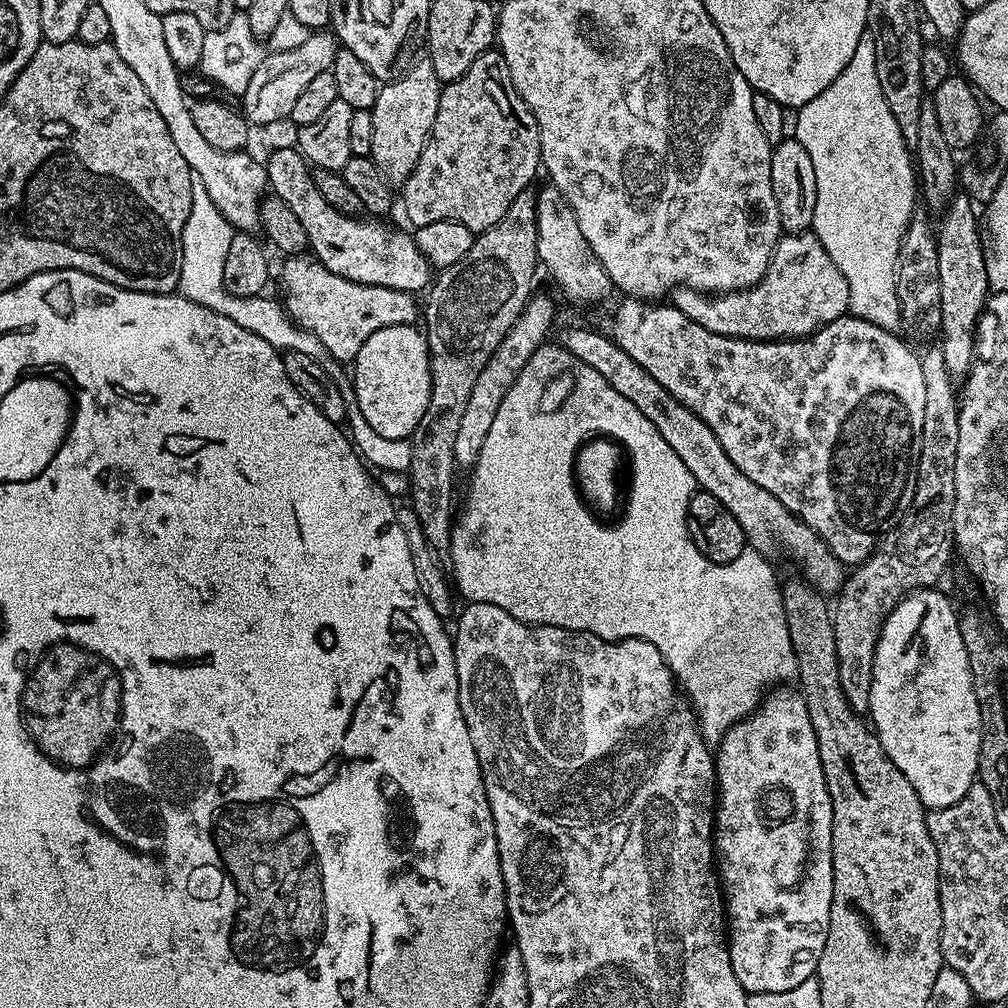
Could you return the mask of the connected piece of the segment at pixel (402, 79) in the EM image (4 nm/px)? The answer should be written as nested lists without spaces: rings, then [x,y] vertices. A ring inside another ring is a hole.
[[[420,58],[413,68],[406,68],[381,83],[378,98],[370,110],[374,118],[372,161],[393,186],[403,185],[410,178],[414,166],[418,166],[418,158],[426,146],[434,118],[438,114],[442,91],[442,81],[438,74],[434,74],[434,66],[427,58]]]

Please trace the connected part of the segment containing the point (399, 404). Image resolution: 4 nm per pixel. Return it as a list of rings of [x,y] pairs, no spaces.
[[[399,324],[375,331],[352,361],[356,398],[362,414],[385,438],[409,439],[429,406],[431,356],[427,335],[417,325]]]

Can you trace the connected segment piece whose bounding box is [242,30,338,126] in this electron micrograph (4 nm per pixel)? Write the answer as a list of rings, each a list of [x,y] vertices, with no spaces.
[[[316,30],[291,46],[293,48],[284,48],[281,52],[270,53],[269,56],[267,53],[261,59],[258,70],[250,74],[250,86],[246,86],[242,97],[242,103],[244,103],[242,111],[249,125],[276,124],[279,120],[287,121],[294,110],[294,101],[297,100],[298,94],[302,94],[303,88],[317,74],[331,69],[336,57],[338,41],[331,31]]]

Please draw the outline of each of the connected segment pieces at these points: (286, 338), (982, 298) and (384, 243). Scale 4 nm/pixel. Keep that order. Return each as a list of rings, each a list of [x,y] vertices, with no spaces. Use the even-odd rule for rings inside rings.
[[[199,178],[193,179],[190,218],[186,218],[186,226],[182,230],[182,270],[180,271],[179,295],[186,297],[190,302],[198,302],[198,306],[206,306],[210,310],[230,318],[230,322],[238,322],[238,326],[242,326],[242,330],[250,330],[250,334],[258,334],[258,338],[266,338],[266,342],[270,342],[270,346],[274,346],[281,354],[301,352],[315,360],[329,356],[326,346],[322,346],[322,342],[318,342],[316,335],[292,321],[287,311],[280,310],[277,316],[272,316],[272,304],[270,301],[264,300],[265,298],[235,296],[226,290],[222,270],[226,266],[226,254],[230,251],[230,238],[233,231],[232,223],[221,214],[218,206],[214,206],[214,202],[210,202],[210,194],[206,194],[206,186],[202,186]]]
[[[957,194],[952,197],[944,216],[938,220],[936,232],[936,249],[938,250],[938,279],[942,285],[942,322],[940,332],[944,341],[939,341],[942,356],[946,358],[946,370],[954,378],[967,377],[972,368],[976,354],[976,324],[980,321],[990,295],[988,279],[986,278],[986,244],[982,232],[976,229],[976,212],[974,201],[967,194]]]
[[[295,147],[274,149],[266,159],[266,167],[271,195],[282,198],[298,222],[302,222],[311,255],[320,260],[326,270],[350,282],[377,284],[413,294],[423,293],[429,287],[434,269],[418,250],[415,239],[392,224],[384,224],[388,222],[383,219],[357,218],[334,210],[334,206],[318,194],[310,165]]]

